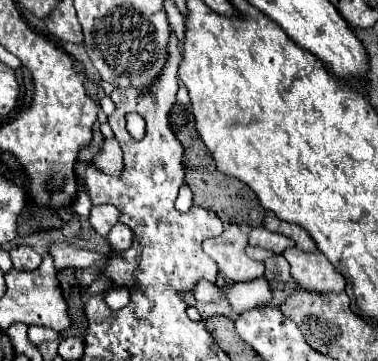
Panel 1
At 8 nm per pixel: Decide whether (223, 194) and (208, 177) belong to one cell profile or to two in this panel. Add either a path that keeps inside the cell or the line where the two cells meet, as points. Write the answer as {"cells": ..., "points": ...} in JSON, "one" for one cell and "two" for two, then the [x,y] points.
{"cells":"one","points":[[212,187]]}

